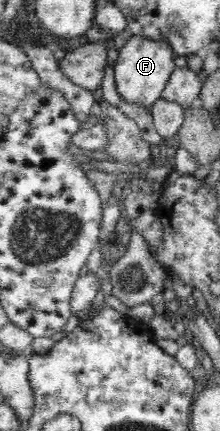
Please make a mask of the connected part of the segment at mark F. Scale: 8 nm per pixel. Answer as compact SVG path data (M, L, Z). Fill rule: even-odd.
M132 34L119 50L119 56L113 66L114 82L120 95L128 102L151 107L156 100L163 98L164 88L168 86L167 82L172 78L172 72L177 68L176 56L170 39L164 37L153 39Z

